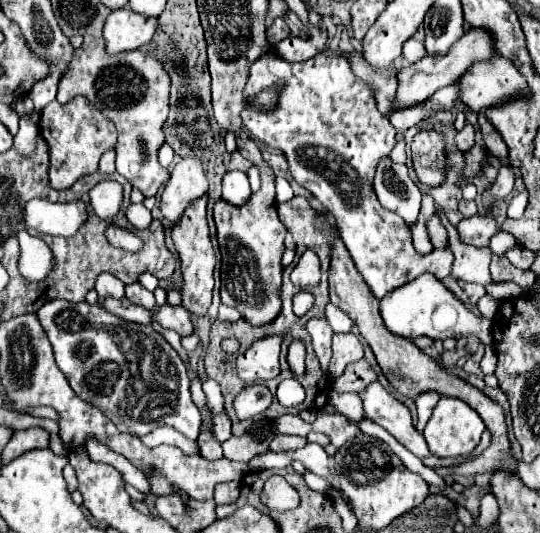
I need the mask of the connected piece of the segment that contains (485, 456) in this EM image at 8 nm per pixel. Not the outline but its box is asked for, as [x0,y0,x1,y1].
[329,238,517,478]

